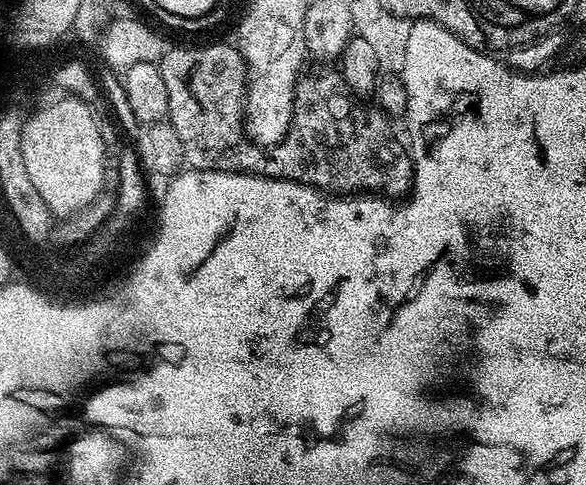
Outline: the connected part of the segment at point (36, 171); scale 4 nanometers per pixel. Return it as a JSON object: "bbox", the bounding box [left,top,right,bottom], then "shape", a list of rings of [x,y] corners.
{"bbox":[27,96,105,212],"shape":[[[58,96],[58,106],[57,108],[52,108],[50,110],[42,110],[36,112],[34,117],[35,124],[33,124],[32,129],[29,130],[27,135],[27,171],[28,176],[34,177],[34,187],[42,190],[42,195],[44,199],[44,204],[48,204],[54,210],[65,210],[66,212],[72,212],[72,208],[76,206],[79,209],[86,208],[90,201],[96,196],[101,190],[102,177],[104,176],[104,160],[105,156],[105,146],[104,141],[101,139],[101,128],[99,119],[94,119],[94,114],[89,110],[87,103],[83,99],[75,96]]]}

